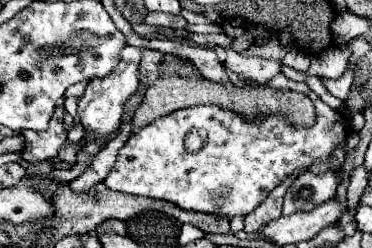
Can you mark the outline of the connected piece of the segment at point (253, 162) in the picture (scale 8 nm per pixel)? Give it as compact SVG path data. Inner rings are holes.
M279 74L269 80L269 86L309 96L317 110L317 124L313 128L293 128L281 116L245 122L241 116L217 106L177 110L129 136L113 170L105 178L105 186L117 192L159 198L187 210L225 218L249 214L285 176L301 166L311 166L315 160L329 158L335 147L347 138L343 116L329 108L305 82L295 82ZM193 132L203 138L203 146L197 152L187 148L187 138Z

